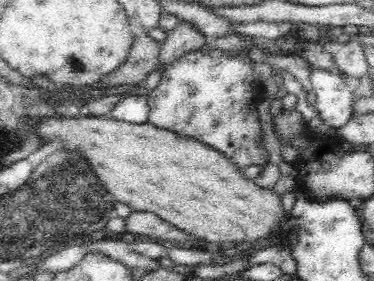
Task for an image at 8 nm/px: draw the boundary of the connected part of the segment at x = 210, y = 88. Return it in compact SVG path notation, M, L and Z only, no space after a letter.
M232 50L192 51L184 53L178 61L163 71L162 80L156 89L147 95L149 116L147 123L160 129L167 129L180 136L196 140L232 158L240 169L248 165L267 165L268 151L262 140L262 129L258 120L258 97L262 101L262 91L254 78L254 67L248 59L240 59Z

